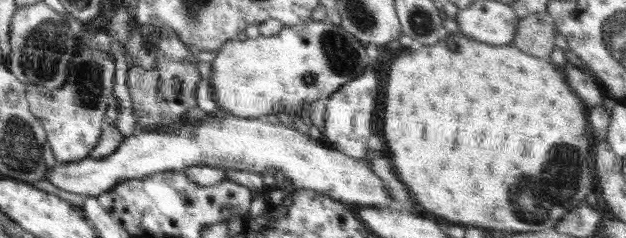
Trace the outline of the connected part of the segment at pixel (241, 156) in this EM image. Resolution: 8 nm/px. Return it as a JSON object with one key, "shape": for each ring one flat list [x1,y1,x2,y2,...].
{"shape":[[228,114,223,119,217,117,204,117,200,124,182,125,180,130,137,131,136,134,126,137,120,146,108,156,93,159,88,156,79,161,69,162,54,169,47,169,45,178,54,186,66,192,98,197,110,190,115,184,127,179,145,177,154,173,166,171,182,171,188,166,208,165,221,169,242,170,256,174,273,174,282,172,288,183,294,189,311,189,324,194,334,201,344,203,351,208,389,208,394,199,390,197,387,184,371,169,371,163,365,158,352,158,333,147,322,146,318,140,312,140,307,133,302,133,282,124,271,124,265,116,259,118,242,118]]}

